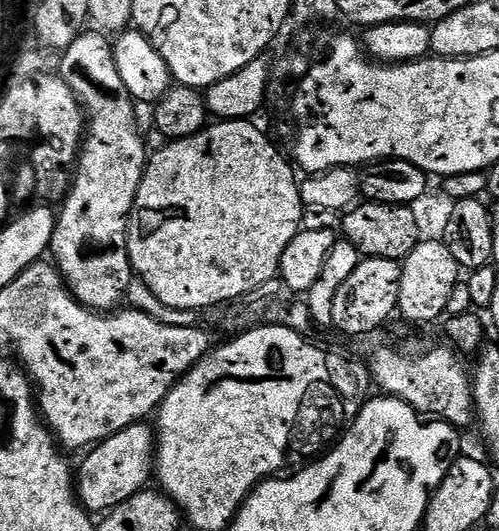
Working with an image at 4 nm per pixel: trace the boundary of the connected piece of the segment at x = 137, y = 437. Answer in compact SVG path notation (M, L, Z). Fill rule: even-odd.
M147 423L130 425L109 439L100 441L77 465L75 492L80 505L92 515L103 515L125 503L133 495L144 492L147 480L152 480L155 464L156 438ZM91 453L91 454L90 454ZM99 513L99 514L98 514Z

